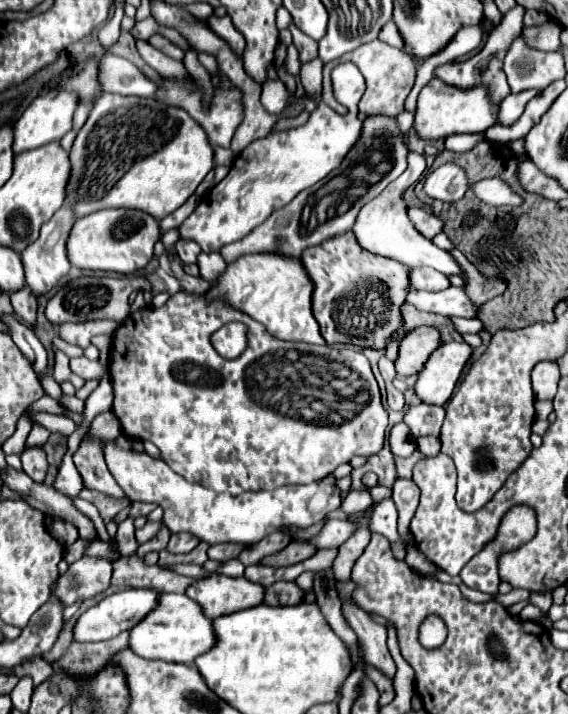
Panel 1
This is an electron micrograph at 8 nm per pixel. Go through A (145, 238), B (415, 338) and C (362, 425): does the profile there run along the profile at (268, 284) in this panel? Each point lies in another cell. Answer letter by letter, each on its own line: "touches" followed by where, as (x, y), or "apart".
A: apart
B: apart
C: touches (260, 323)

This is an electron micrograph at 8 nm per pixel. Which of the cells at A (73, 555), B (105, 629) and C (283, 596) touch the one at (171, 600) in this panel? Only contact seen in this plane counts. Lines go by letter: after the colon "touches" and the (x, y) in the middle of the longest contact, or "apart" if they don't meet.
A: apart
B: touches (146, 614)
C: apart

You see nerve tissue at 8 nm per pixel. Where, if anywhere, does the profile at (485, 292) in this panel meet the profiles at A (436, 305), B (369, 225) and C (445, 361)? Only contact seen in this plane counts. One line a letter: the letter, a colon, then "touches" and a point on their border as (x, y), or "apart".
A: touches (469, 297)
B: touches (456, 263)
C: apart

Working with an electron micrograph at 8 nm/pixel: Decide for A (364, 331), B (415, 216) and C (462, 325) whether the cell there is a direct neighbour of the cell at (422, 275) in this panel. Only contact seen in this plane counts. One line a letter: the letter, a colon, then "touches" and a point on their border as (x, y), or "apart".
A: touches (408, 278)
B: apart
C: apart

